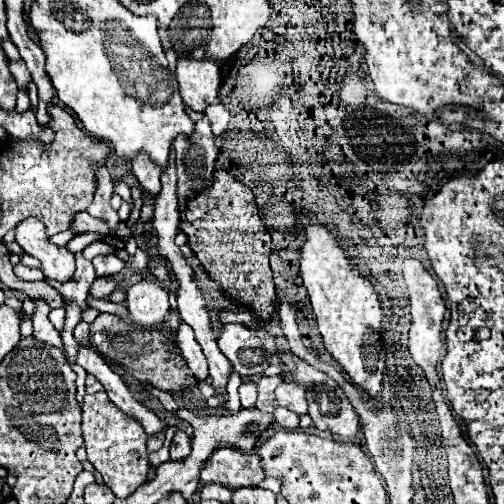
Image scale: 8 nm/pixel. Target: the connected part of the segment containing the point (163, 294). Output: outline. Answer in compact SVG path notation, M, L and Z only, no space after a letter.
M141 280L127 288L127 308L131 320L139 326L161 326L169 316L167 290L153 280Z

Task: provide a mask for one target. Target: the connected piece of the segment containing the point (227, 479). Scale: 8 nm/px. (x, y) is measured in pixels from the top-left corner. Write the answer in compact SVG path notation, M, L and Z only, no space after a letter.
M219 448L201 468L201 486L203 484L223 484L231 490L243 486L257 486L265 478L261 468L261 458L255 454L243 454L235 448Z

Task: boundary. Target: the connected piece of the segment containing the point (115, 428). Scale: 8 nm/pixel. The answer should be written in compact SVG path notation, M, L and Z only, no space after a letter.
M105 392L87 394L83 400L83 438L87 448L87 460L103 476L105 484L117 498L127 498L137 486L147 482L147 434L141 424L131 416L123 414Z

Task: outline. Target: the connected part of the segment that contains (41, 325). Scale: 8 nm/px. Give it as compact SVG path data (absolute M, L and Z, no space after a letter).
M35 300L35 304L37 304L37 310L35 310L35 314L33 314L33 336L37 338L37 340L43 340L43 342L47 342L47 344L53 344L53 346L57 346L57 348L61 348L61 336L59 336L59 332L53 328L53 324L49 322L49 312L51 312L51 308L43 302L43 300Z

